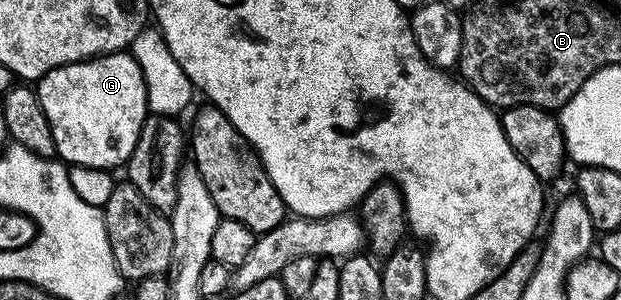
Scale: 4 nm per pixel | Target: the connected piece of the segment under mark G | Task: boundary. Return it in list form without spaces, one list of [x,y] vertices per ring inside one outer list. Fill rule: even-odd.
[[[122,50],[109,52],[106,56],[94,56],[92,60],[64,64],[42,76],[35,87],[43,114],[47,114],[47,122],[51,122],[57,156],[66,165],[106,170],[116,170],[120,164],[121,167],[128,165],[135,142],[139,142],[139,130],[149,112],[143,70],[139,70],[139,62],[135,62],[132,54]]]

